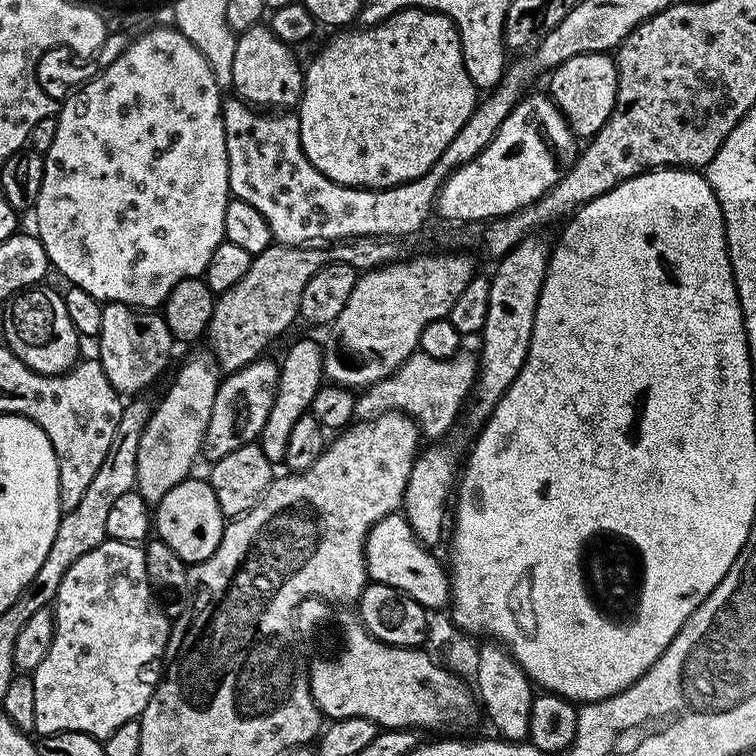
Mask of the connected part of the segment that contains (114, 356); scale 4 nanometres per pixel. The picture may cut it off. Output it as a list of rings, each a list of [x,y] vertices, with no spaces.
[[[105,303],[102,307],[102,330],[98,337],[98,359],[110,386],[125,397],[132,398],[148,388],[164,372],[172,356],[174,341],[163,315],[156,310],[141,310],[130,304]]]

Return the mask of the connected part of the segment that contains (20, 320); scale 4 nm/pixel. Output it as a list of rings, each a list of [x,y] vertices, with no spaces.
[[[37,286],[20,293],[11,301],[8,313],[4,316],[3,343],[16,355],[27,371],[39,372],[41,376],[61,376],[69,368],[76,367],[81,359],[82,337],[77,332],[70,314],[66,314],[66,302],[57,292],[43,292]]]

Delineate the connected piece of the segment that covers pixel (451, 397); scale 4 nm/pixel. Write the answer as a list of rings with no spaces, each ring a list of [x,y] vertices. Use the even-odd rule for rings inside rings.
[[[467,350],[455,352],[450,358],[439,360],[430,354],[414,351],[394,374],[390,374],[377,384],[363,389],[356,396],[356,416],[368,420],[383,412],[404,412],[412,417],[417,428],[428,438],[442,438],[452,428],[460,407],[473,395],[478,375],[478,360]]]

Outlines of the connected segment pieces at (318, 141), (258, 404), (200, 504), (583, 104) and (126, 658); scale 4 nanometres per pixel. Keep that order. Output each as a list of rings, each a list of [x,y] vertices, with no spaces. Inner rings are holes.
[[[404,8],[381,24],[356,26],[351,30],[337,31],[333,36],[336,37],[306,64],[304,93],[298,105],[300,141],[306,158],[310,158],[312,165],[322,174],[326,174],[326,178],[339,184],[349,184],[352,188],[392,188],[395,184],[408,184],[426,174],[426,170],[430,170],[430,166],[438,162],[442,150],[446,150],[446,146],[454,142],[454,134],[458,134],[458,130],[466,126],[466,118],[470,118],[478,103],[478,89],[474,82],[470,82],[470,74],[466,74],[456,23],[441,12],[428,12],[424,8]]]
[[[257,358],[242,366],[237,372],[225,375],[214,394],[214,407],[210,410],[210,426],[206,426],[203,459],[211,462],[218,458],[226,458],[230,450],[238,450],[238,446],[255,444],[262,434],[262,426],[266,426],[266,417],[274,406],[274,398],[280,381],[280,366],[274,359]]]
[[[189,478],[178,482],[178,486],[174,486],[174,490],[167,492],[154,508],[155,535],[164,540],[166,546],[170,546],[170,550],[174,550],[174,554],[178,554],[178,558],[182,558],[189,566],[200,564],[206,558],[210,558],[210,554],[214,554],[226,525],[226,518],[222,514],[222,510],[218,510],[218,498],[214,498],[214,490],[209,486],[207,479],[196,479]]]
[[[591,52],[566,58],[551,69],[548,78],[547,95],[560,107],[575,136],[591,138],[598,130],[602,130],[602,126],[606,126],[618,98],[618,70],[615,59],[609,53]]]
[[[103,540],[90,554],[82,554],[70,570],[66,570],[66,578],[62,578],[62,586],[58,586],[58,594],[54,601],[54,623],[52,625],[52,641],[46,650],[46,658],[37,666],[36,671],[31,673],[32,685],[34,686],[34,722],[36,723],[36,732],[40,736],[49,736],[55,732],[81,732],[90,734],[99,741],[104,741],[118,726],[125,722],[130,722],[139,718],[146,710],[146,702],[150,702],[152,697],[153,681],[148,681],[144,675],[148,672],[148,667],[156,659],[165,655],[168,646],[168,633],[170,631],[170,620],[164,617],[164,612],[159,608],[157,597],[154,595],[148,575],[146,574],[146,558],[144,549],[138,544],[127,544],[117,540]]]

